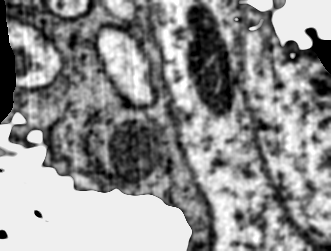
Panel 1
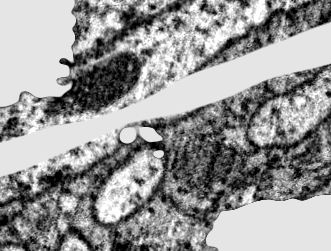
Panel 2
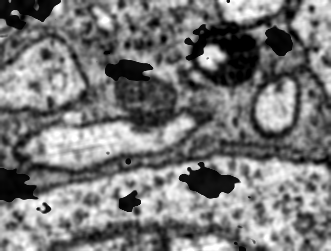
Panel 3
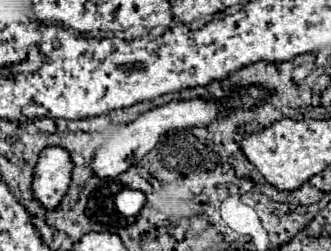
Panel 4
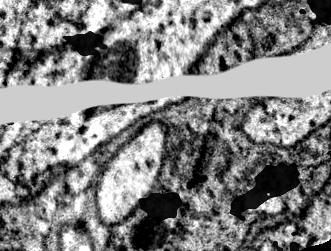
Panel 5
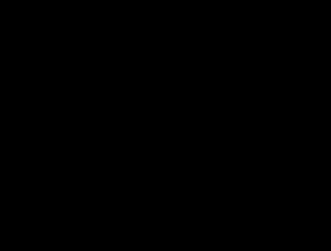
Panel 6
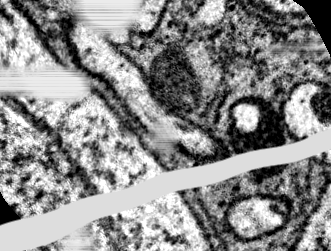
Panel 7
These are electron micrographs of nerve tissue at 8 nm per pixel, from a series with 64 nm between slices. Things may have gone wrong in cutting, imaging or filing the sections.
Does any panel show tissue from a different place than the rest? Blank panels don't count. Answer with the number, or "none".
none

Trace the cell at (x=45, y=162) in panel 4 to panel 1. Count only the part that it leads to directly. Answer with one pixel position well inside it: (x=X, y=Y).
(x=65, y=0)

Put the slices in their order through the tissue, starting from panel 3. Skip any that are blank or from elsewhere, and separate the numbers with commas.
3, 7, 4, 5, 2, 1

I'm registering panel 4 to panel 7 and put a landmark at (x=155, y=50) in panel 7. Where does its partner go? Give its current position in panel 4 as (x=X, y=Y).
(x=225, y=148)

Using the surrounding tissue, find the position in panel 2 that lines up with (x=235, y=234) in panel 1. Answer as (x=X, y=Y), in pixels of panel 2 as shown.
(x=248, y=14)

